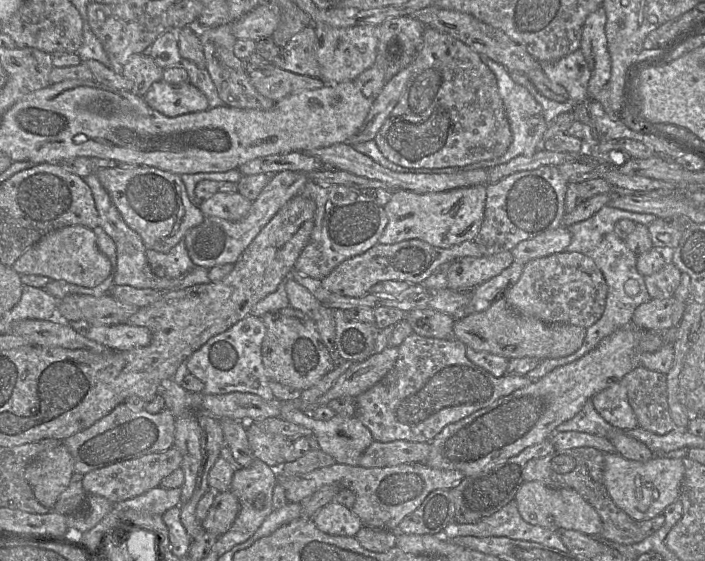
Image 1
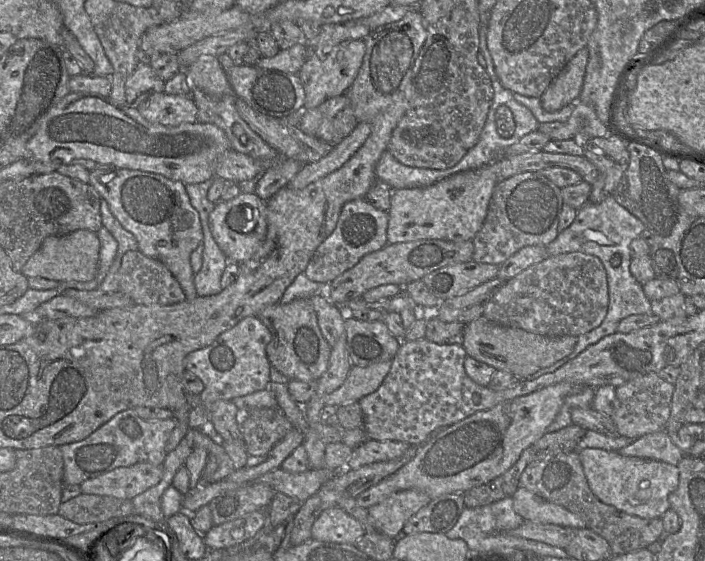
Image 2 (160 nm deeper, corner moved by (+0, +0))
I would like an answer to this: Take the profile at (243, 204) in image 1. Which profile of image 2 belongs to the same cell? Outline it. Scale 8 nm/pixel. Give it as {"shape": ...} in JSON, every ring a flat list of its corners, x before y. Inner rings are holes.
{"shape":[[241,191,236,197,230,200,219,200,209,215,209,223,214,240,222,252,230,261,241,264,253,256,266,237,266,202,254,191],[236,210,242,210,243,214,245,213,250,220,254,215,254,211,258,216,250,228,237,225,237,230,235,230]]}

